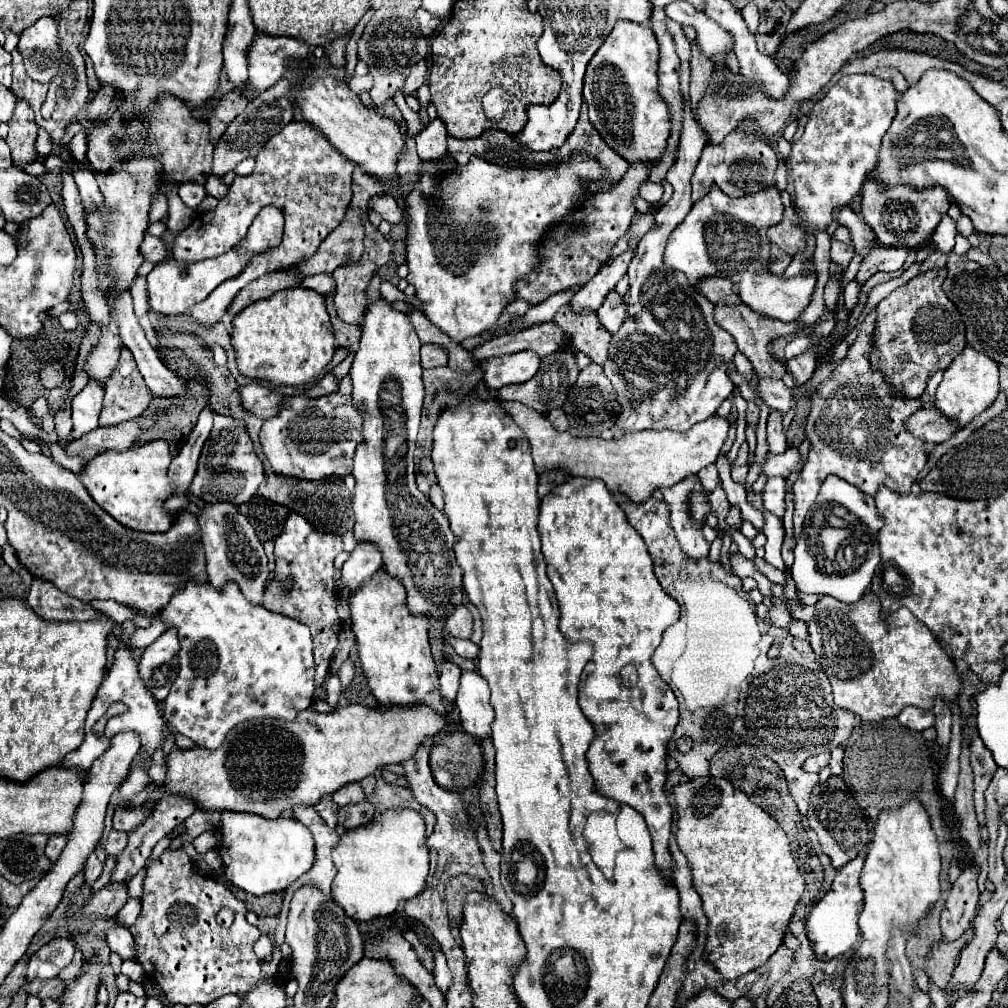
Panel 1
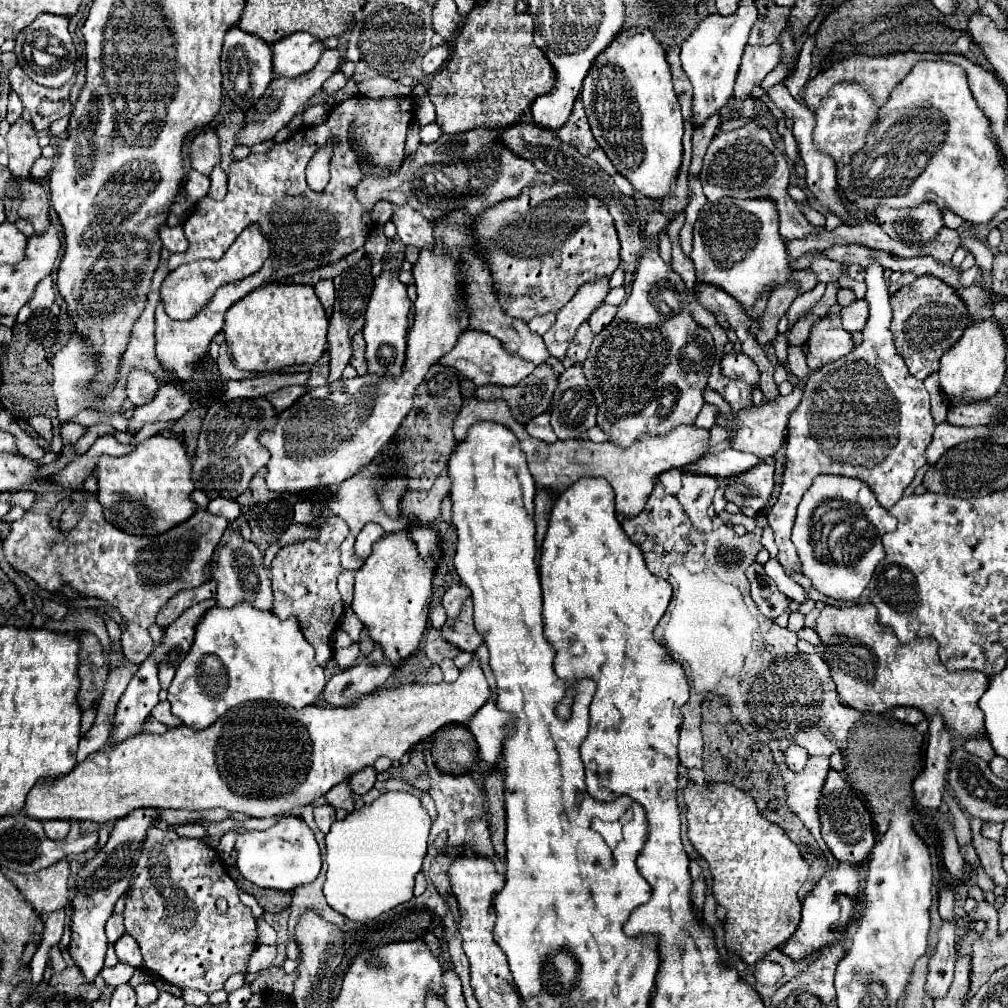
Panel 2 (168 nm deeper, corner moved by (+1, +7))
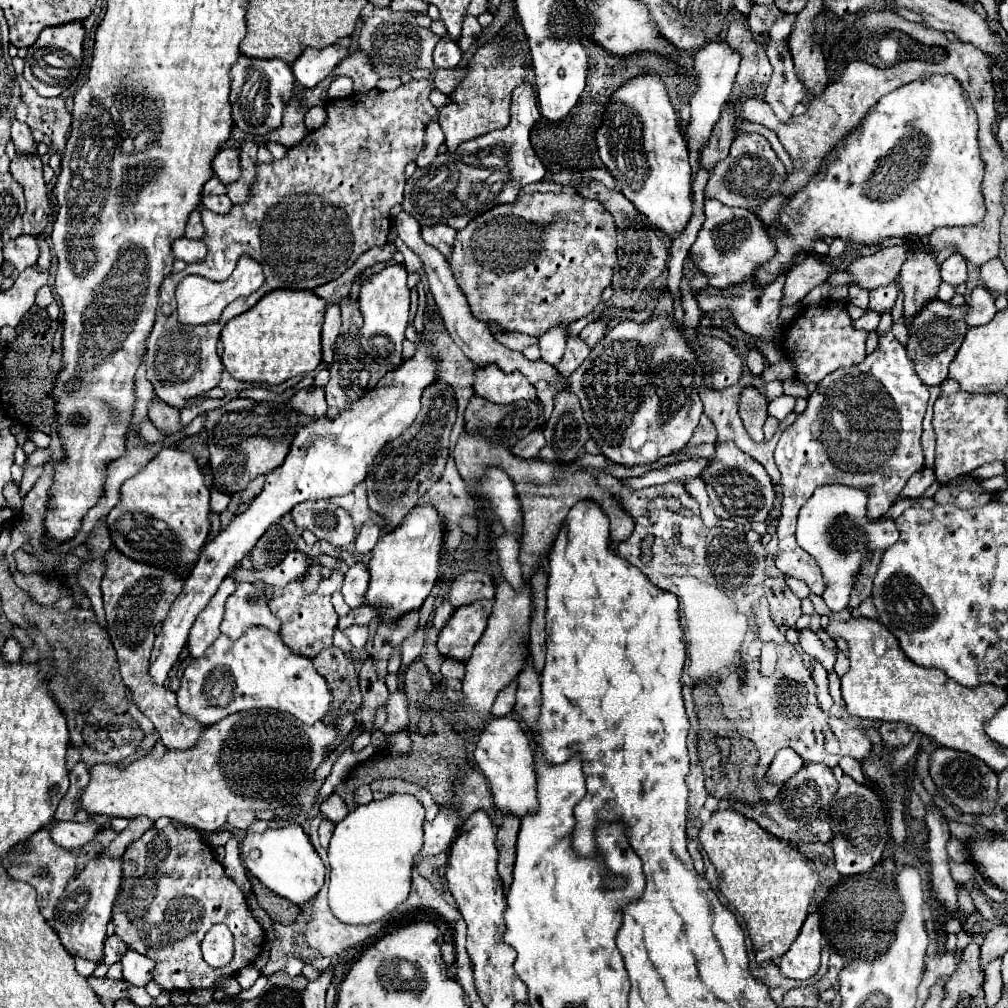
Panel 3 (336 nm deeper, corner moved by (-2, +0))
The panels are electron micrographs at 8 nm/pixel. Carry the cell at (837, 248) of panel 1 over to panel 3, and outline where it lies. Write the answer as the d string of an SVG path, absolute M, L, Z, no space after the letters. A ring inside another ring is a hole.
M808 256L802 264L792 266L792 270L786 276L784 282L784 296L782 296L782 306L798 304L814 286L826 282L826 278L832 274L832 270L818 262L814 256Z

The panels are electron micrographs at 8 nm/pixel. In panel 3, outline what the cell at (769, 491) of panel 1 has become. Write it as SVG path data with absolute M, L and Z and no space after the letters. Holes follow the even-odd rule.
M716 442L716 452L708 458L710 466L704 470L704 482L708 496L714 504L714 512L722 520L734 520L736 524L748 526L754 520L764 522L774 502L774 484L760 462L746 456L732 442Z

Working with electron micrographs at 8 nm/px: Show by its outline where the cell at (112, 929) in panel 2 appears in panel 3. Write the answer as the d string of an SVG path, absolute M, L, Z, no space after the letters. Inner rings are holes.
M118 936L106 938L106 942L104 942L104 964L106 966L112 966L112 964L120 962L126 950L128 950L126 944Z

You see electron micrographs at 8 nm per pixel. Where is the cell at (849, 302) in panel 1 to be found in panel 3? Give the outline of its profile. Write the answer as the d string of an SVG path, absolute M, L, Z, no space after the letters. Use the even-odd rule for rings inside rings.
M850 286L850 296L848 296L848 302L852 302L854 306L860 306L860 308L866 308L868 306L868 290L860 288L860 286Z

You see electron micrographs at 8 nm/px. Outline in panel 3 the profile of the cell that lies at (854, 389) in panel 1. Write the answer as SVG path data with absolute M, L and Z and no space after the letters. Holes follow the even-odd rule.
M892 332L878 338L878 348L858 366L828 374L810 394L804 414L790 424L776 446L774 460L782 476L782 514L778 520L780 552L776 566L804 580L812 594L824 594L820 566L796 544L796 516L818 486L844 484L868 492L868 520L878 520L898 498L908 478L924 468L920 446L928 386L916 376L906 348Z

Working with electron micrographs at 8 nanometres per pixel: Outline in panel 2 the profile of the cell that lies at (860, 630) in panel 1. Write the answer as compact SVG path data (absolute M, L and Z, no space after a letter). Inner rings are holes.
M857 603L851 607L833 607L825 605L819 613L815 631L825 645L823 659L831 669L831 677L837 685L837 693L841 701L857 711L871 711L871 713L883 713L887 709L905 705L905 707L917 707L927 717L933 713L941 713L947 727L957 731L963 737L971 737L975 733L983 733L983 713L977 707L977 701L985 693L989 685L989 677L979 671L949 671L939 659L937 643L931 637L917 637L911 643L901 643L895 633L891 633L887 627L877 623L877 609L873 603Z

